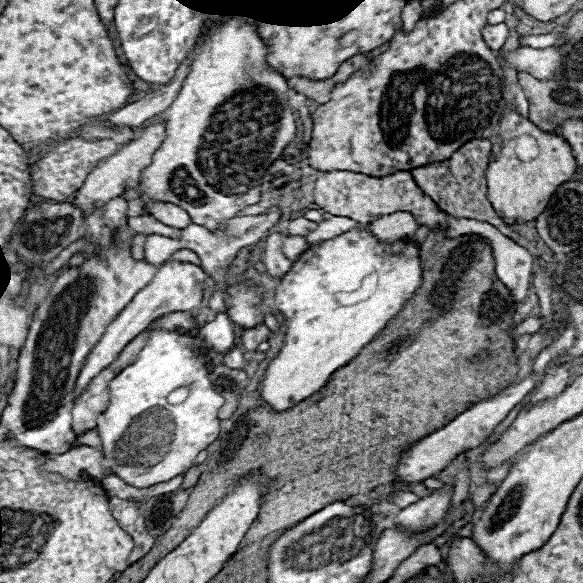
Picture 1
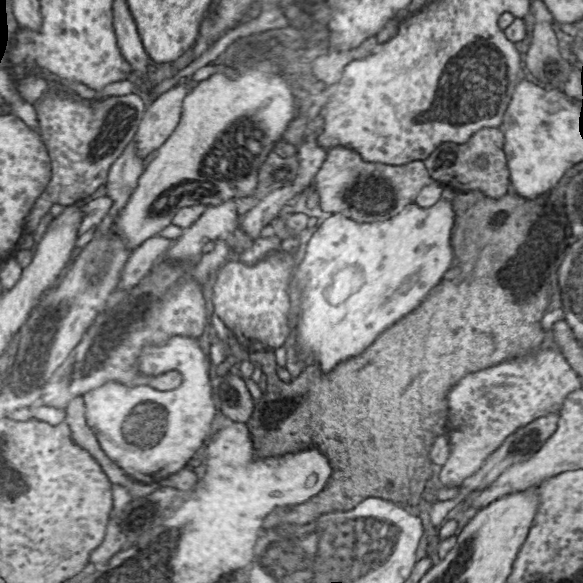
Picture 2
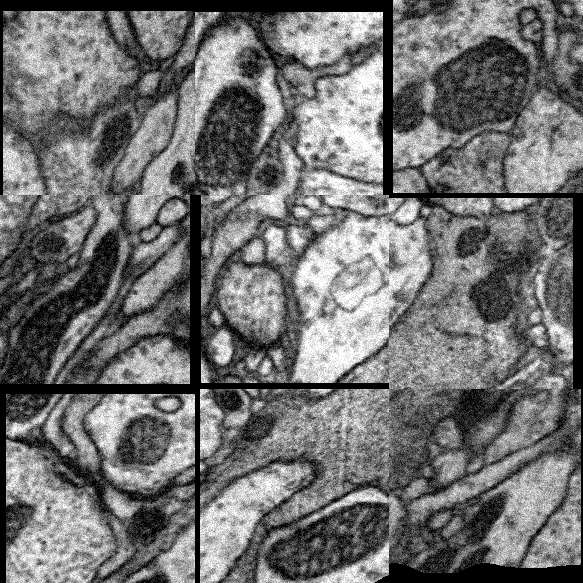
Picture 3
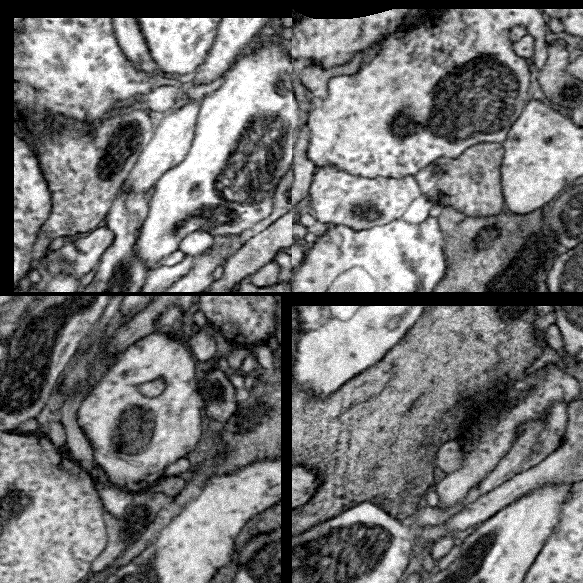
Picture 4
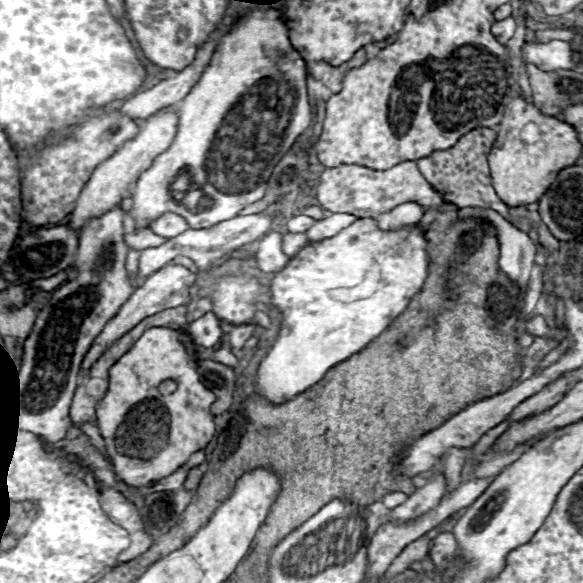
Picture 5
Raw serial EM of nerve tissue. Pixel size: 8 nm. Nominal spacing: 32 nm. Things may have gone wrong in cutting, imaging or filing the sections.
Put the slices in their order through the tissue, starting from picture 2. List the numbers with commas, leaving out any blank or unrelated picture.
2, 4, 3, 5, 1

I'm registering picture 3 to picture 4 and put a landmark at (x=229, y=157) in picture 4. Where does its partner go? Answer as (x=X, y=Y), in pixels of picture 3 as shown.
(x=200, y=139)

